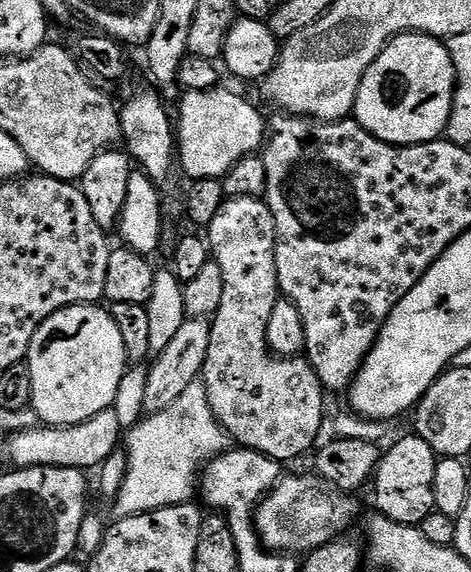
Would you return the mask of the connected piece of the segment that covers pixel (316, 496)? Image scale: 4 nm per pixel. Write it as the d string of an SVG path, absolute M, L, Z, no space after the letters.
M316 474L282 475L255 508L255 531L264 547L282 554L308 554L334 539L336 528L345 528L357 512L354 497L341 492Z

